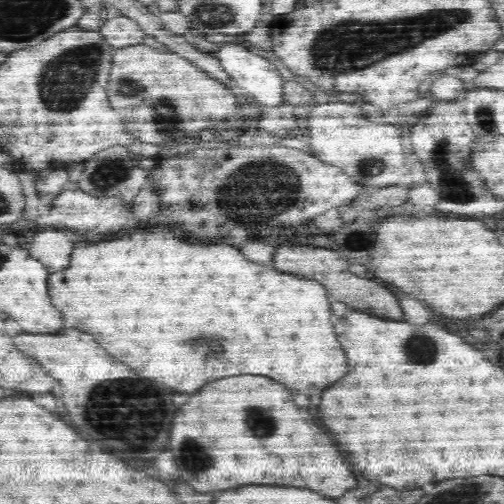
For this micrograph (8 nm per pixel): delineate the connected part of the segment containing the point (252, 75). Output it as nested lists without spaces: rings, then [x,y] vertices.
[[[228,40],[222,43],[220,48],[216,50],[216,57],[220,59],[223,69],[234,77],[239,88],[240,94],[248,94],[252,96],[253,100],[260,100],[266,102],[268,106],[278,106],[280,100],[284,102],[283,92],[281,87],[282,78],[280,74],[274,70],[275,66],[270,64],[270,61],[262,56],[258,56],[256,52],[248,50],[243,41]]]

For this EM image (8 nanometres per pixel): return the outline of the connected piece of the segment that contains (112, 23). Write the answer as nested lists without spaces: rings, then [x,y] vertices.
[[[126,16],[102,19],[98,26],[98,34],[115,49],[128,45],[144,43],[144,34],[141,28]]]

